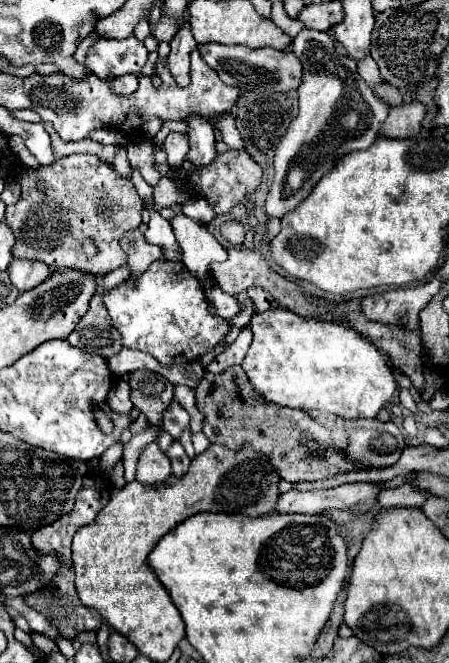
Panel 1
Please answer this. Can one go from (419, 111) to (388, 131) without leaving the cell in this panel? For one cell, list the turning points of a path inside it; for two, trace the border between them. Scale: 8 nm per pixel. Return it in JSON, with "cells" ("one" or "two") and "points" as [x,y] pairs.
{"cells":"one","points":[[394,119]]}

